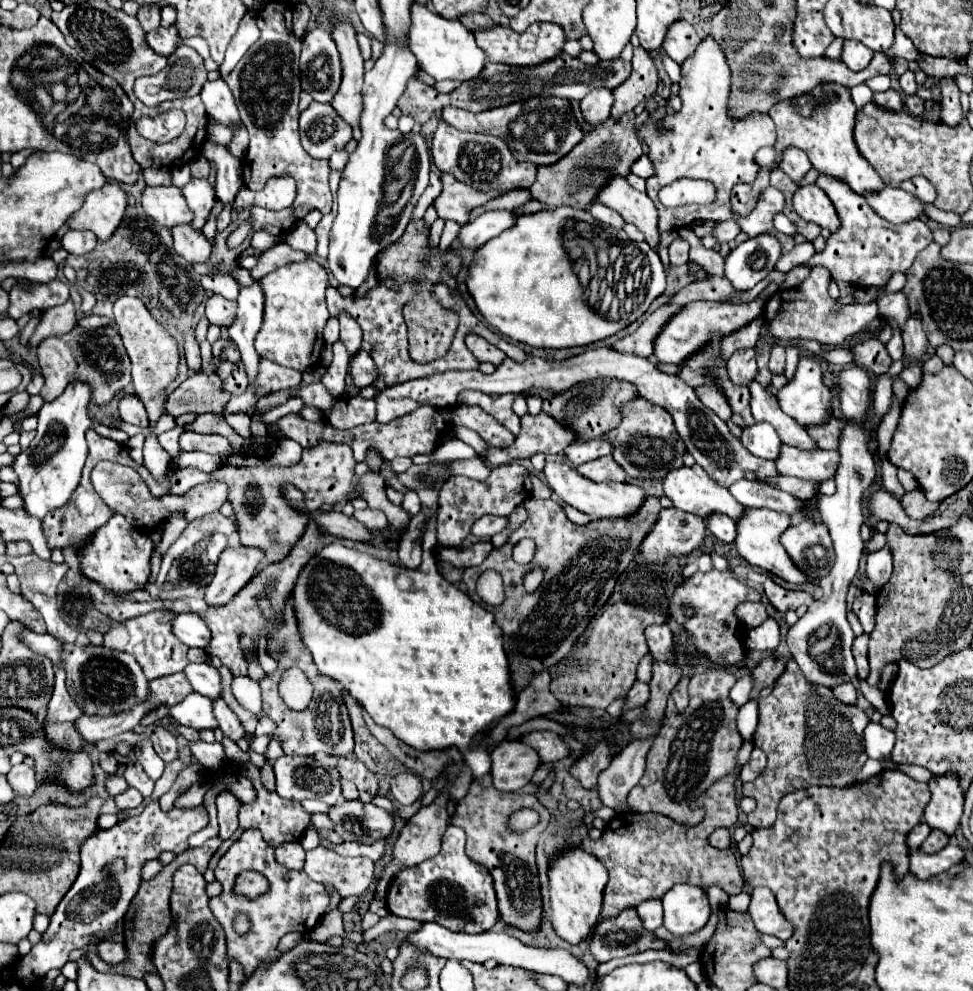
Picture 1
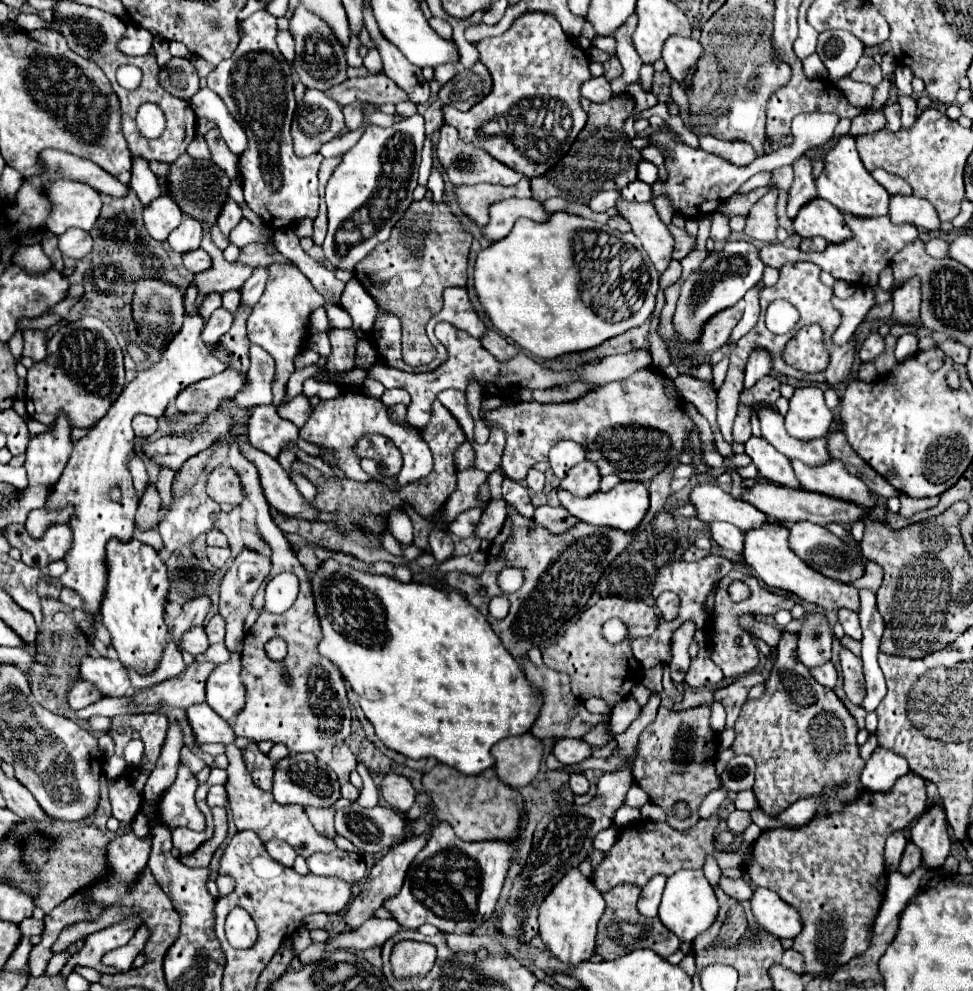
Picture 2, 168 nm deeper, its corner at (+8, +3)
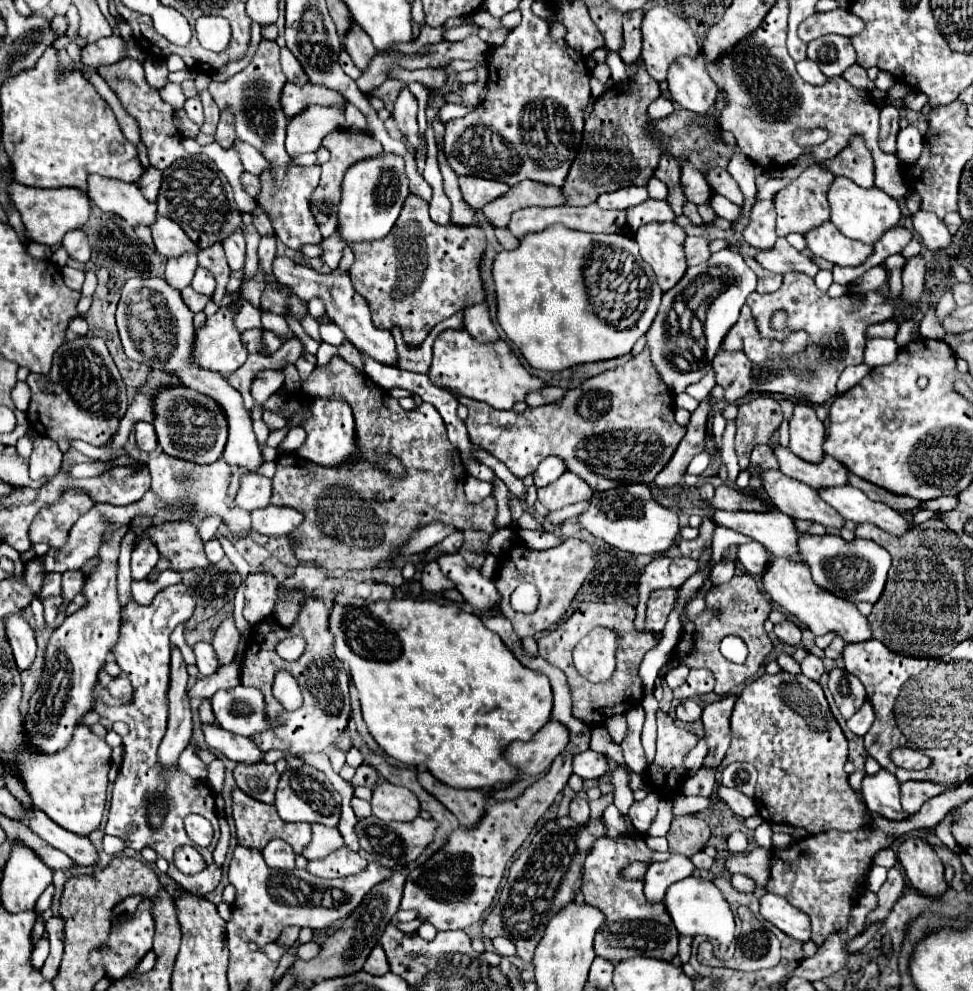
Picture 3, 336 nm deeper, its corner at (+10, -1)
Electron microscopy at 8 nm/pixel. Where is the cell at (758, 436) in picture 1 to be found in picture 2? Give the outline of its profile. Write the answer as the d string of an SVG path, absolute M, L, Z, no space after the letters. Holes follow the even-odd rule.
M752 436L744 446L746 446L746 454L752 458L754 466L758 468L760 478L792 490L802 490L800 482L794 476L790 460L784 458L784 454L780 454L774 446L770 446L768 440Z

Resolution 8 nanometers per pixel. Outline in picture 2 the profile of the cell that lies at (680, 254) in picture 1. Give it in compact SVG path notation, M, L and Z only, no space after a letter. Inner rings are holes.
M668 226L670 228L670 232L672 232L672 236L674 236L674 240L676 240L676 246L674 246L674 258L676 260L682 260L684 256L688 256L694 248L696 248L696 238L694 236L690 236L686 230L682 230L682 228L676 228L676 226Z

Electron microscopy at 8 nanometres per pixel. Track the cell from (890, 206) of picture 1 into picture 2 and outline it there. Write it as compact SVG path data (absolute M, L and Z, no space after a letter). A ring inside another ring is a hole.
M892 196L888 216L896 224L908 222L908 224L914 224L916 228L926 228L926 232L940 230L940 220L932 204L916 196Z

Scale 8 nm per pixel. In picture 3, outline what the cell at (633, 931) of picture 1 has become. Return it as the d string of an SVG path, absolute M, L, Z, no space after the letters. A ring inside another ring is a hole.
M634 832L628 838L620 840L608 840L606 836L598 838L594 848L590 850L590 856L584 862L584 878L582 878L582 892L584 900L596 908L600 908L606 916L604 924L598 928L594 938L594 952L612 964L634 958L634 956L648 956L670 962L678 954L678 932L674 924L670 922L670 916L666 916L664 904L650 904L646 902L642 888L642 882L634 880L622 880L618 872L634 862L634 860L664 860L666 856L660 852L650 850L640 832Z

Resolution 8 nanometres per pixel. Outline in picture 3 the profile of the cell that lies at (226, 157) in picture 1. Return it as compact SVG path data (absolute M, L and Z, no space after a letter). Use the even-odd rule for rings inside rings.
M236 228L230 236L226 236L222 240L228 264L232 270L242 270L244 268L244 258L246 258L246 242L244 242L244 232L240 228Z

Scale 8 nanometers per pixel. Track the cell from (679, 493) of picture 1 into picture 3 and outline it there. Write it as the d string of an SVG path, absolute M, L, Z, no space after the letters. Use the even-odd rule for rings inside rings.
M716 510L712 520L718 526L732 528L742 532L776 556L788 556L800 560L796 550L798 532L790 516L782 512L730 512L730 510Z

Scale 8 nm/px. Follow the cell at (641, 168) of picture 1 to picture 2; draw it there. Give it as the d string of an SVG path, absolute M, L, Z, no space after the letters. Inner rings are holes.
M642 160L640 166L638 166L638 178L646 184L654 184L658 180L658 168L652 162Z

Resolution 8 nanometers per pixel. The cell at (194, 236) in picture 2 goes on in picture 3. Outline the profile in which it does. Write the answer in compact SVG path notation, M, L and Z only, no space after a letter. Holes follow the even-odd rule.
M186 252L182 256L170 258L166 262L166 280L172 288L186 288L194 276L194 268L198 266L196 262L196 252Z

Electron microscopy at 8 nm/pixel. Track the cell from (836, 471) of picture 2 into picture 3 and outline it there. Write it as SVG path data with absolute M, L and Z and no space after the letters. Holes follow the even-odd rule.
M850 484L820 488L818 496L826 504L830 504L842 518L856 524L872 522L890 534L902 534L912 528L912 522L906 520L900 512L892 510L884 502L872 502L864 492Z

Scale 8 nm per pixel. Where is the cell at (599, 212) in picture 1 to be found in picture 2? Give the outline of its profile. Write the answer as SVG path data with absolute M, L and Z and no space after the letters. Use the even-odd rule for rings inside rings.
M620 190L600 192L600 194L596 194L596 196L590 200L590 204L588 204L588 206L590 206L594 212L606 212L606 210L610 210L610 208L614 208L614 206L616 206L618 196L620 196Z

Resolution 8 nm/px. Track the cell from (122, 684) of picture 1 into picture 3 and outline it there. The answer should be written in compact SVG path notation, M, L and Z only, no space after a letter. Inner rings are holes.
M122 672L120 676L112 678L112 682L106 686L106 690L114 696L114 698L120 698L122 702L130 702L130 680L126 680L126 674Z

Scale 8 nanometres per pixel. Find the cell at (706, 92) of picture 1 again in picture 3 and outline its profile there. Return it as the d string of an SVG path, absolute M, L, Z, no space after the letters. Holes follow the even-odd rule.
M758 200L750 216L750 222L742 233L744 240L760 250L768 250L776 242L776 228L774 228L774 204L772 200Z

